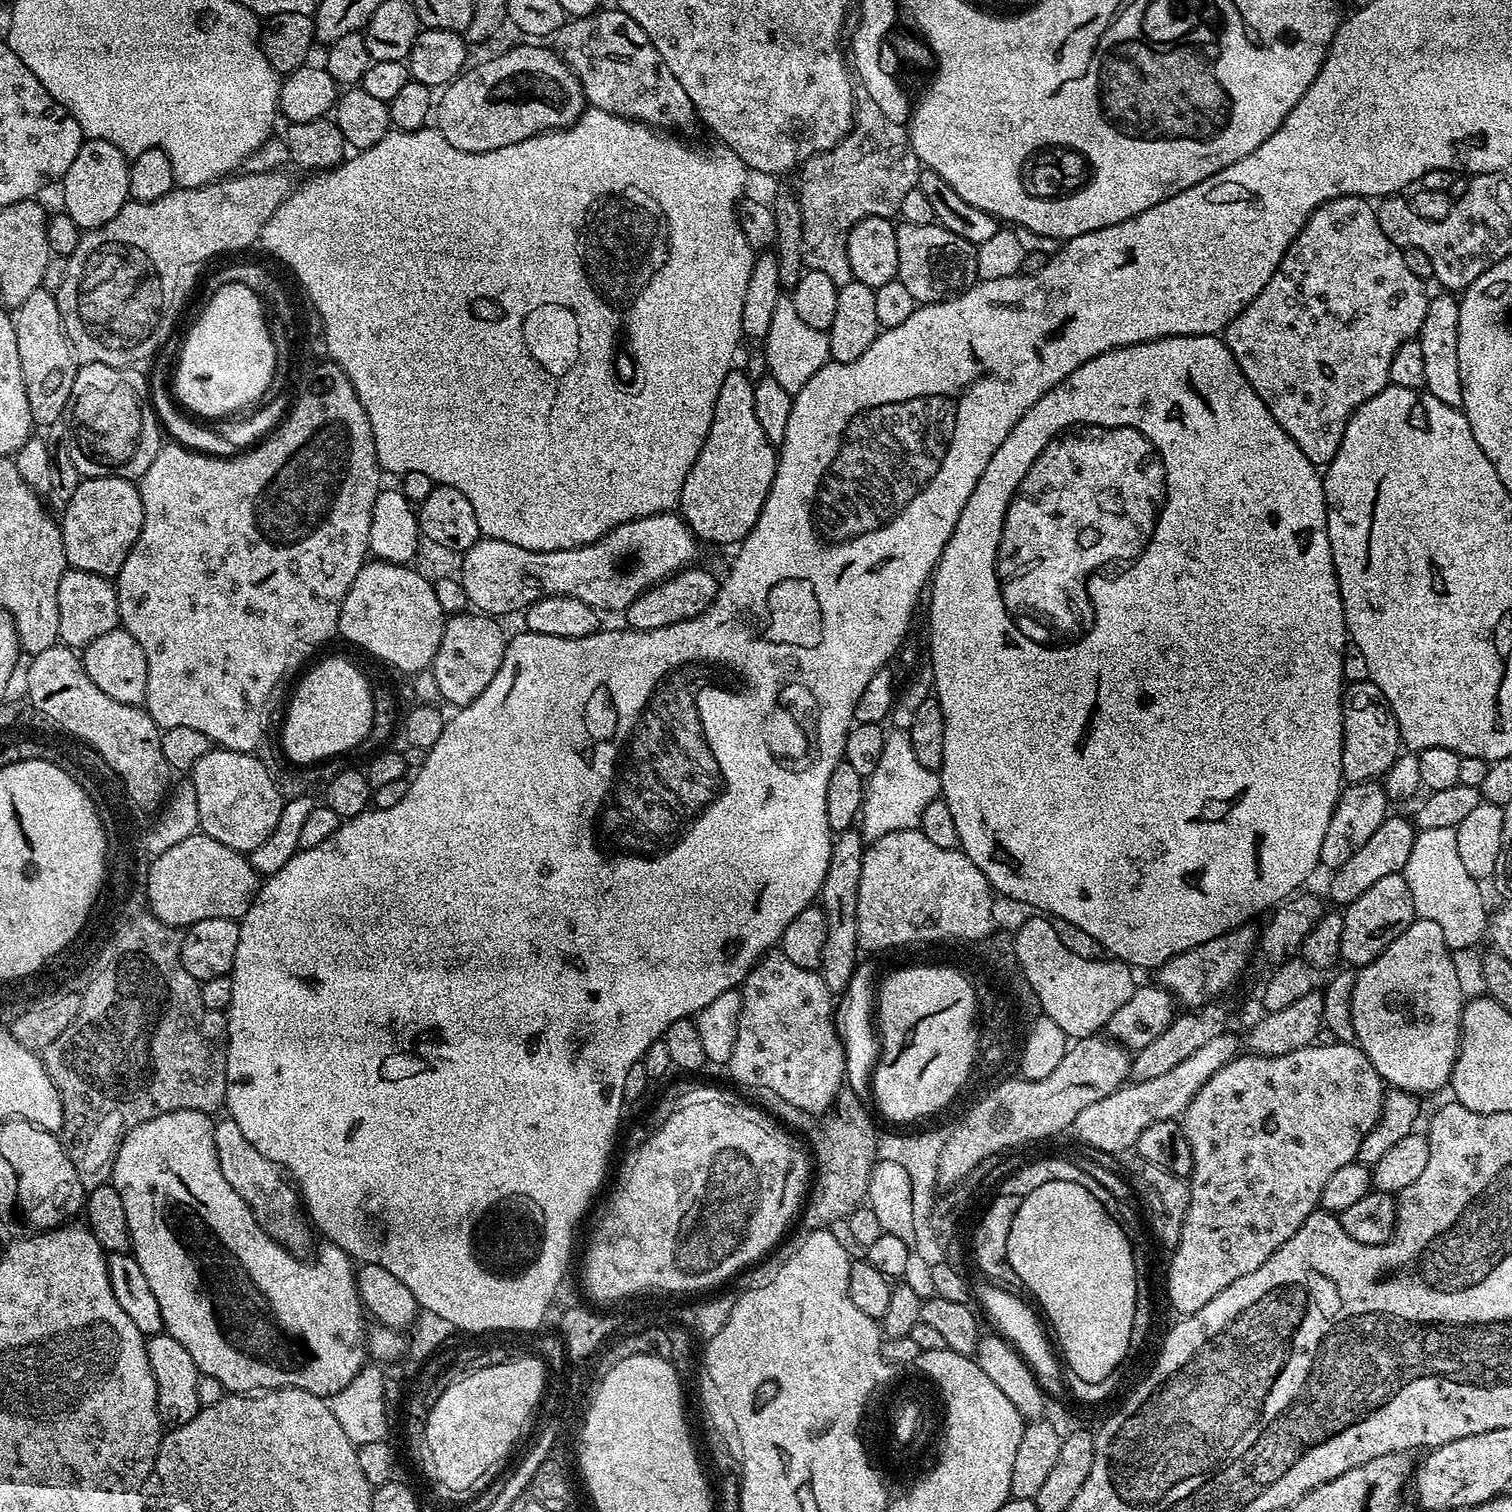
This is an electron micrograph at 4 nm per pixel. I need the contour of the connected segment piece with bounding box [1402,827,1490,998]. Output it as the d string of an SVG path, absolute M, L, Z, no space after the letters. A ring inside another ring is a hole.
M1439 827L1436 830L1426 829L1424 831L1417 831L1416 838L1414 840L1414 846L1410 850L1410 854L1406 858L1406 864L1402 871L1402 875L1404 881L1406 882L1406 886L1410 888L1410 898L1412 900L1412 911L1415 913L1419 919L1429 920L1430 922L1434 922L1435 925L1438 926L1438 930L1442 930L1442 938L1446 938L1446 946L1448 948L1453 949L1451 962L1454 963L1454 971L1457 973L1458 986L1461 987L1462 992L1466 998L1478 998L1481 997L1485 993L1485 975L1482 974L1482 960L1483 957L1481 953L1477 953L1472 947L1475 946L1476 943L1479 942L1480 939L1485 939L1486 933L1488 931L1488 921L1490 919L1489 909L1484 909L1484 896L1480 893L1481 885L1471 876L1470 874L1466 874L1466 870L1462 867L1462 862L1458 859L1458 838L1456 837L1456 829L1450 828L1446 829L1445 827Z

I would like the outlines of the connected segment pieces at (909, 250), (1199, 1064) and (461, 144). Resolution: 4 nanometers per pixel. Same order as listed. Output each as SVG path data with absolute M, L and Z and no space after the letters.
M940 223L896 224L898 238L898 274L896 279L914 294L920 304L933 304L946 300L977 283L977 245L951 233Z
M1226 1030L1218 1038L1206 1042L1199 1050L1194 1050L1186 1062L1178 1062L1174 1070L1161 1074L1159 1078L1146 1078L1125 1083L1124 1087L1114 1090L1114 1094L1106 1094L1099 1102L1086 1106L1082 1114L1072 1123L1071 1131L1084 1144L1097 1148L1100 1152L1124 1152L1135 1149L1138 1134L1146 1130L1154 1122L1176 1120L1188 1101L1192 1100L1196 1091L1212 1077L1222 1066L1237 1055L1236 1036L1232 1030Z
M524 42L528 44L520 44L517 48L512 48L509 52L504 52L501 56L496 56L493 60L484 60L477 68L469 67L460 73L451 84L447 85L439 93L438 103L434 108L434 124L439 128L440 133L446 138L446 142L450 142L450 146L454 146L458 150L466 150L467 152L489 152L490 150L502 150L502 146L514 146L514 142L522 142L531 136L541 136L543 132L555 132L561 128L569 128L574 124L578 117L586 110L586 101L584 99L584 91L578 82L576 75L570 71L568 64L556 53L551 47L539 48L539 43Z

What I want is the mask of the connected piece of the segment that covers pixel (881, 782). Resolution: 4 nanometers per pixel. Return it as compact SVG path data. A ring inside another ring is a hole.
M896 728L887 733L882 746L882 758L864 786L864 805L860 808L858 831L871 842L898 830L919 829L922 810L940 796L940 778L933 769L922 766L914 755L912 733Z

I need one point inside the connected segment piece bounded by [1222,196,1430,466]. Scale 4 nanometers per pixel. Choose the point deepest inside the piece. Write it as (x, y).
(1318, 342)

